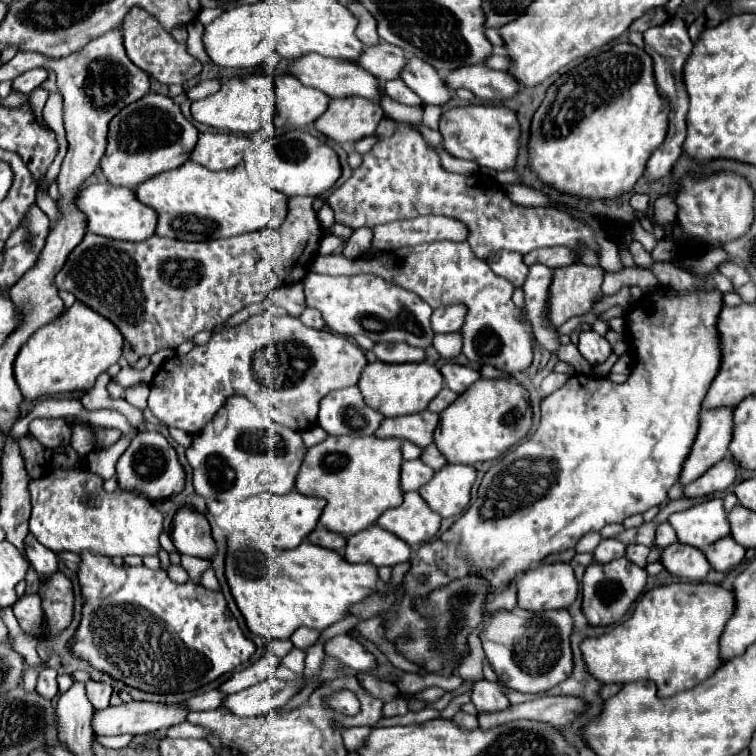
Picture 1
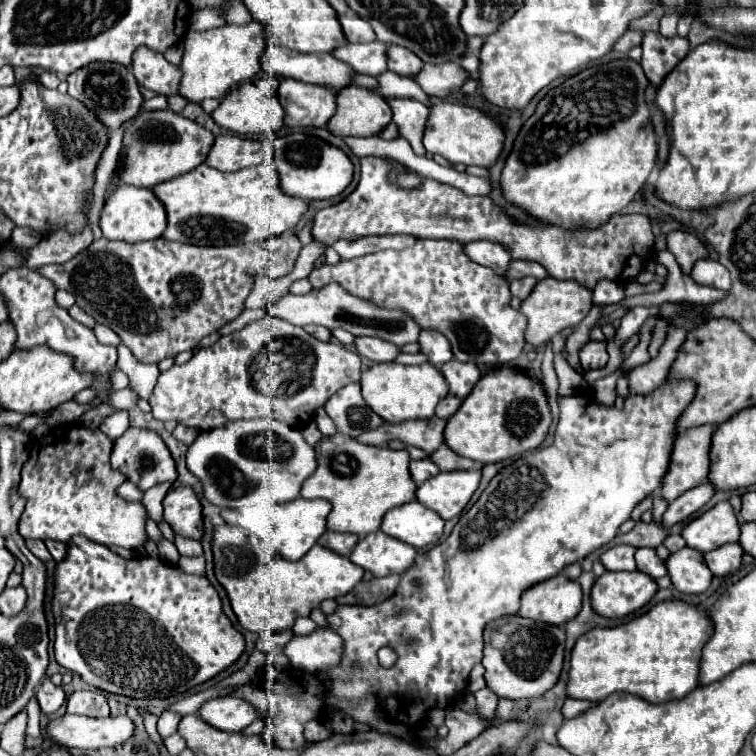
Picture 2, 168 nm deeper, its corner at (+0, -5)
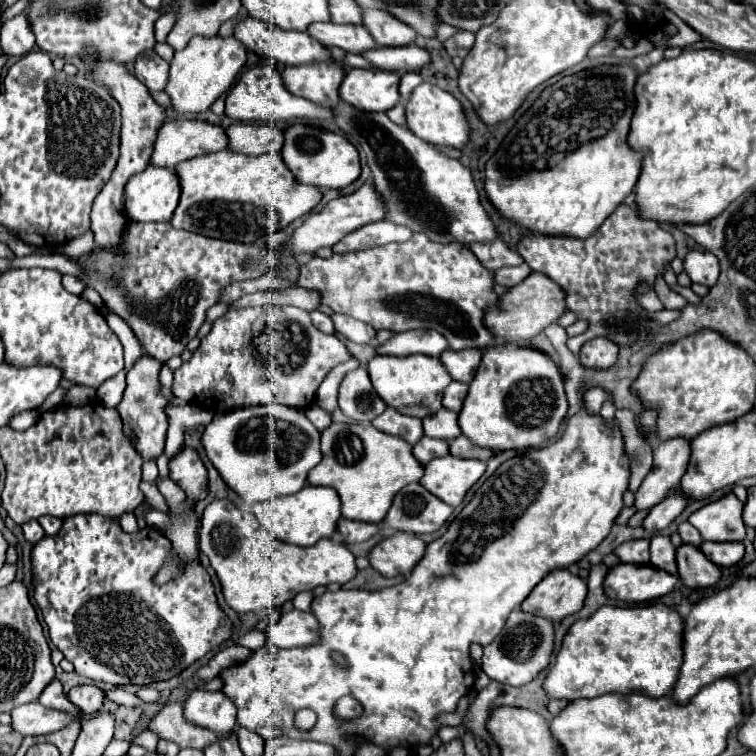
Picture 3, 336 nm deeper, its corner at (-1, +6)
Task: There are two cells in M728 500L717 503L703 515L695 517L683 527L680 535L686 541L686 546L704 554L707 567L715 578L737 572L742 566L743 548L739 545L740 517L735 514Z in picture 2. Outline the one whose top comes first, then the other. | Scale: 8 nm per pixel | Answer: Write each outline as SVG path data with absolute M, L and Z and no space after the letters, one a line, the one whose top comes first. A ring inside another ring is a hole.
M728 500L721 501L687 522L680 533L686 546L704 554L727 543L738 542L740 517L733 510Z
M733 542L704 553L704 559L715 578L719 575L725 575L727 578L740 569L743 554L743 548L739 542Z

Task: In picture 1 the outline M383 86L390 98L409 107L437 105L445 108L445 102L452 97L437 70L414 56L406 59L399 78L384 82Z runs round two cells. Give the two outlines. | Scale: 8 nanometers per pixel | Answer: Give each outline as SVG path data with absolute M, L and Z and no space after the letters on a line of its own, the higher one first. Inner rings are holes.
M409 56L399 78L421 98L423 107L437 105L445 108L447 106L445 102L449 100L449 96L452 97L451 91L447 89L442 76L437 73L433 66L421 58Z
M401 78L384 82L383 86L388 96L399 104L409 107L423 107L421 98L413 90L410 90L405 82L401 81Z

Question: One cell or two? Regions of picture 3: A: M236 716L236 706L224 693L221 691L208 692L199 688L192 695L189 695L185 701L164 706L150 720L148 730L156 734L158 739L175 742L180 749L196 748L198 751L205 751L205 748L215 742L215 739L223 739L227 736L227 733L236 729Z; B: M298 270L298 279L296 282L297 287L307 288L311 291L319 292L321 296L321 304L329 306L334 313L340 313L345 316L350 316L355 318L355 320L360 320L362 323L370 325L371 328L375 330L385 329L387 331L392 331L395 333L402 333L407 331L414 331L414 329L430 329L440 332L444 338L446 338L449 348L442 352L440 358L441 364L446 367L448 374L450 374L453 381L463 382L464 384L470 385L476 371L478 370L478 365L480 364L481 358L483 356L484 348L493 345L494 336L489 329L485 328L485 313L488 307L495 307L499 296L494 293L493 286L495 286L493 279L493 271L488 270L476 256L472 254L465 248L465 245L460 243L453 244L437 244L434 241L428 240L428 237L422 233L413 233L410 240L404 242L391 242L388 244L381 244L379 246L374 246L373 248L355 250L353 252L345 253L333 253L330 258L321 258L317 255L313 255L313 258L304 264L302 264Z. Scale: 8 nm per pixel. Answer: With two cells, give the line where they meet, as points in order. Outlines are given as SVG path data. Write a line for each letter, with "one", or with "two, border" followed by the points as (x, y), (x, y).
A: two, border (182, 702), (182, 712), (188, 722), (200, 725), (214, 732), (226, 733)
B: two, border (449, 348), (461, 350), (466, 347), (477, 347), (482, 350)

